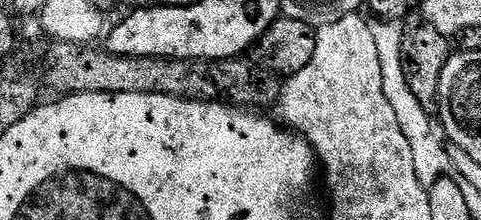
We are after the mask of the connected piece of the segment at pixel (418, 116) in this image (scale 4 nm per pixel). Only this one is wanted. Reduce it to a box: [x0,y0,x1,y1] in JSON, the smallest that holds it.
[376,23,454,189]

